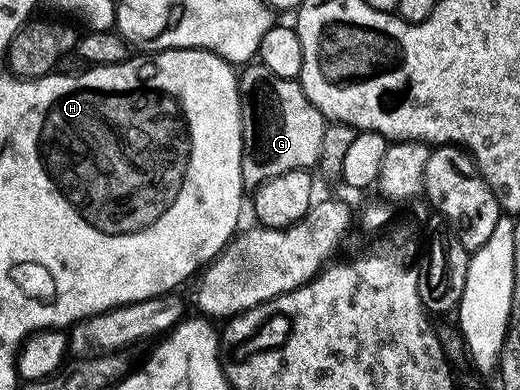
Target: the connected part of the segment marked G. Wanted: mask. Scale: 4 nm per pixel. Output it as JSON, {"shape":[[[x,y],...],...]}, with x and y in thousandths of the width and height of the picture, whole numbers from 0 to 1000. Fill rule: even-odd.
{"shape":[[[504,167],[471,169],[460,205],[471,482],[494,485],[515,464],[527,464],[527,454],[542,454],[542,444],[600,438],[613,421],[619,351],[627,344],[631,315],[596,249],[588,249],[575,210],[535,197]]]}

